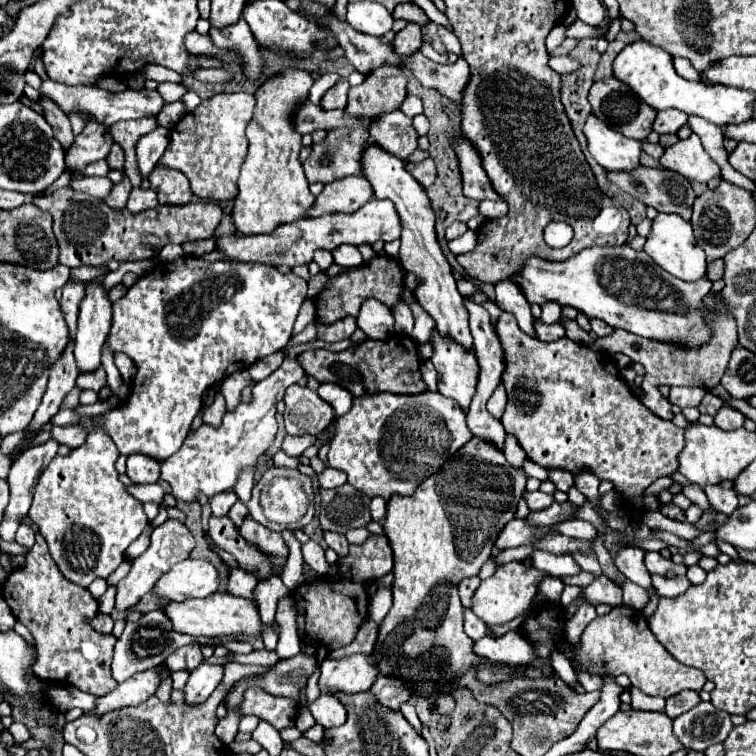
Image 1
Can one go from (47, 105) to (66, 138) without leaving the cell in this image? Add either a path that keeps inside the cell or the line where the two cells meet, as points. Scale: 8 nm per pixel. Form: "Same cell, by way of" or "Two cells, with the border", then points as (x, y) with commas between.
Same cell, by way of (66, 134)

